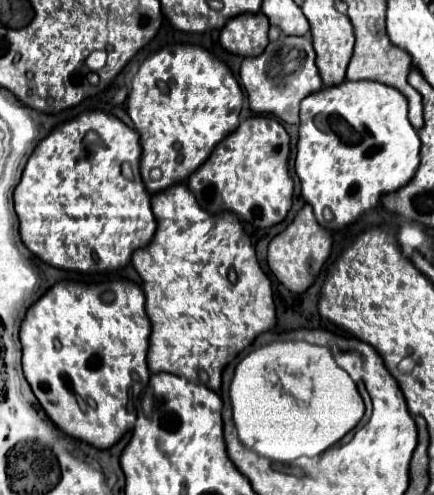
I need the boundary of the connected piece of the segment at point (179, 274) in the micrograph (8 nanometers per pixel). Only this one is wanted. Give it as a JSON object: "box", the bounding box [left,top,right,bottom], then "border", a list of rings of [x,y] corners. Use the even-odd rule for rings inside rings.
{"box":[133,184,275,390],"border":[[[175,184],[173,188],[165,190],[165,192],[159,192],[159,194],[153,194],[151,196],[151,208],[153,208],[153,214],[155,214],[155,220],[157,220],[157,232],[155,236],[151,238],[151,242],[145,246],[145,248],[139,248],[133,252],[133,266],[137,270],[137,274],[141,276],[143,280],[143,292],[145,292],[145,312],[149,316],[149,322],[151,322],[151,336],[149,336],[149,354],[147,354],[147,364],[149,364],[149,370],[151,372],[171,372],[171,374],[177,374],[177,376],[183,376],[187,380],[193,380],[193,382],[201,382],[205,384],[207,388],[211,390],[219,390],[221,386],[221,372],[223,368],[245,348],[249,346],[257,334],[265,332],[265,330],[271,330],[275,326],[275,306],[271,306],[273,302],[273,290],[271,290],[271,280],[263,274],[259,262],[257,262],[257,256],[255,256],[255,248],[251,244],[251,238],[247,236],[245,228],[241,226],[239,218],[233,214],[233,212],[223,212],[223,214],[209,214],[207,210],[203,210],[195,196],[189,192],[189,188],[185,184]],[[229,268],[235,268],[237,272],[237,282],[231,284],[229,278],[227,278],[227,272]]]}

